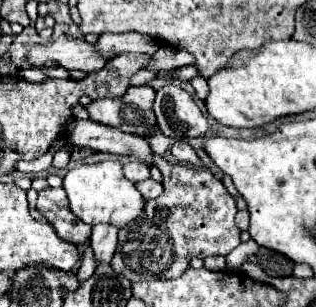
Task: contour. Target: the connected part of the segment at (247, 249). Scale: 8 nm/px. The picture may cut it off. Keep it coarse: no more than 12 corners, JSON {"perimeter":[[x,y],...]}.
{"perimeter":[[249,239],[235,247],[225,259],[227,267],[241,267],[259,245]]}

